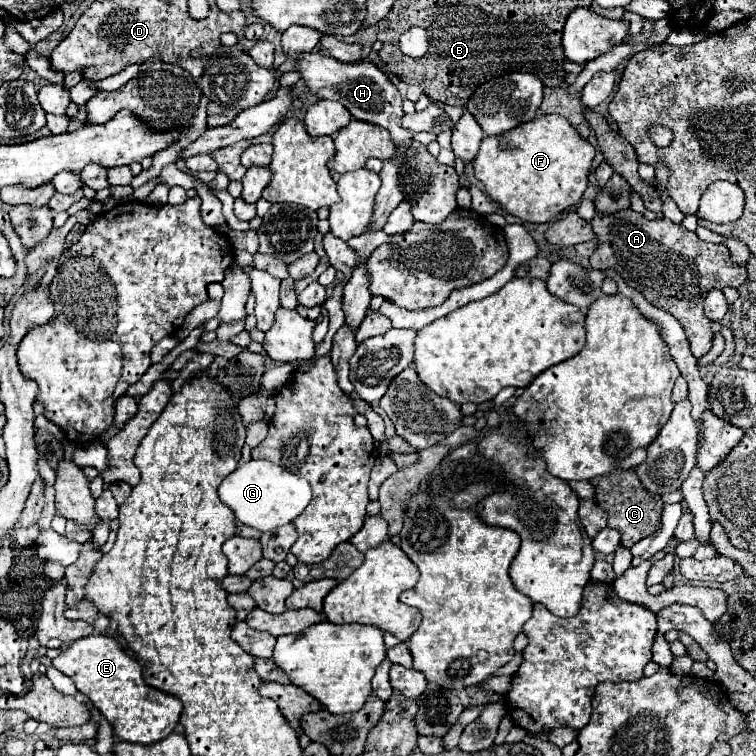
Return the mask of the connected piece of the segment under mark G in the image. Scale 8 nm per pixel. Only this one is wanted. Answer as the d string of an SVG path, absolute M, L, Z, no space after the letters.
M251 460L223 478L219 486L219 498L233 510L237 522L251 526L259 532L267 532L289 524L295 516L303 512L303 508L311 502L311 486L301 476L273 462Z

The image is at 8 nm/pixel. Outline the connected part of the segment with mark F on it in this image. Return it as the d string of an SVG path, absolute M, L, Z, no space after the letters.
M543 114L531 122L525 122L511 132L501 136L485 136L479 148L477 158L473 160L475 176L485 184L485 190L491 200L495 200L509 214L525 220L525 222L549 222L551 218L563 214L567 208L577 204L587 188L587 176L591 170L591 162L595 156L595 148L579 136L579 132L563 120L559 114Z

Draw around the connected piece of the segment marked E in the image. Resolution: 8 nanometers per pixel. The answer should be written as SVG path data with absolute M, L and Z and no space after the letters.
M87 636L73 642L53 660L53 666L73 678L77 690L83 692L107 718L119 740L153 744L171 734L179 720L181 700L163 690L147 686L141 676L141 664L127 656L109 636Z

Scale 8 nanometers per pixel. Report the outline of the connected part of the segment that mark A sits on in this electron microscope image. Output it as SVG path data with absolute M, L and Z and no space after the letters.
M631 208L613 214L597 212L591 220L597 234L597 250L589 258L595 270L613 268L623 280L639 290L653 306L671 312L683 326L695 358L711 350L711 324L703 314L705 294L711 288L739 288L747 280L747 266L737 264L725 244L709 244L669 218L647 220Z

